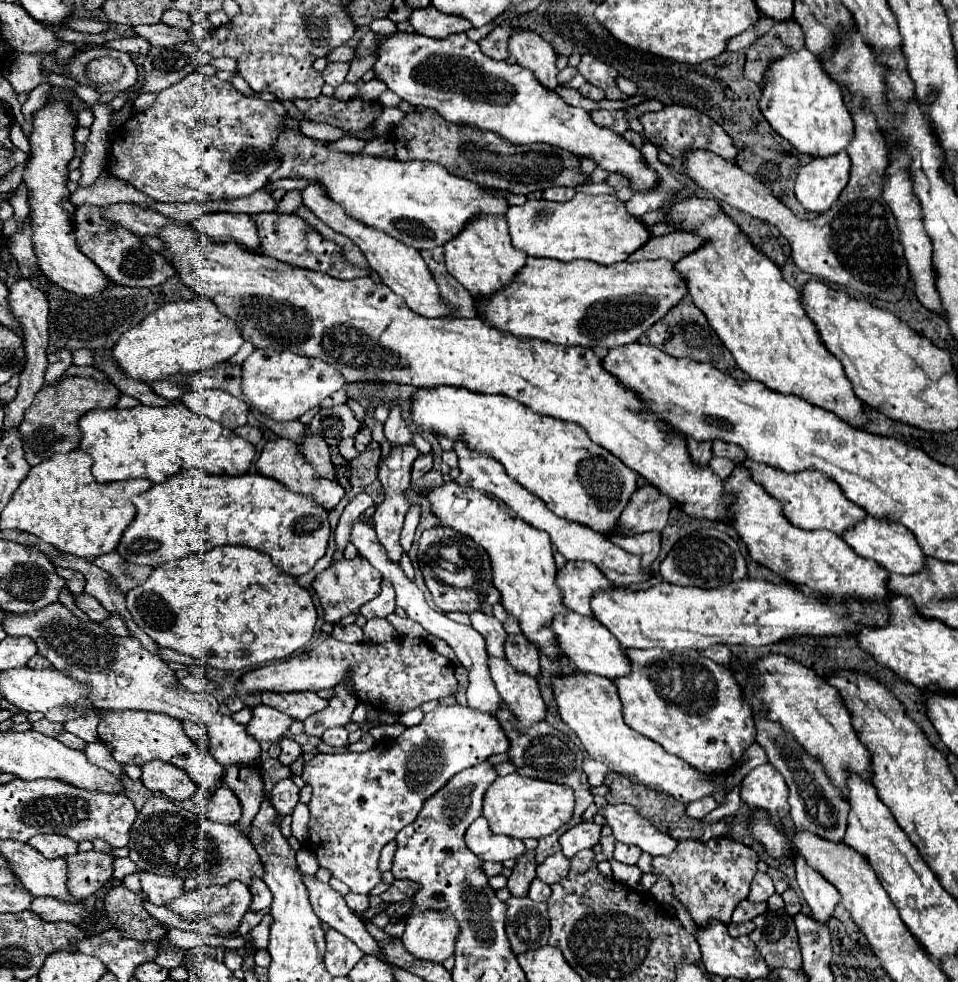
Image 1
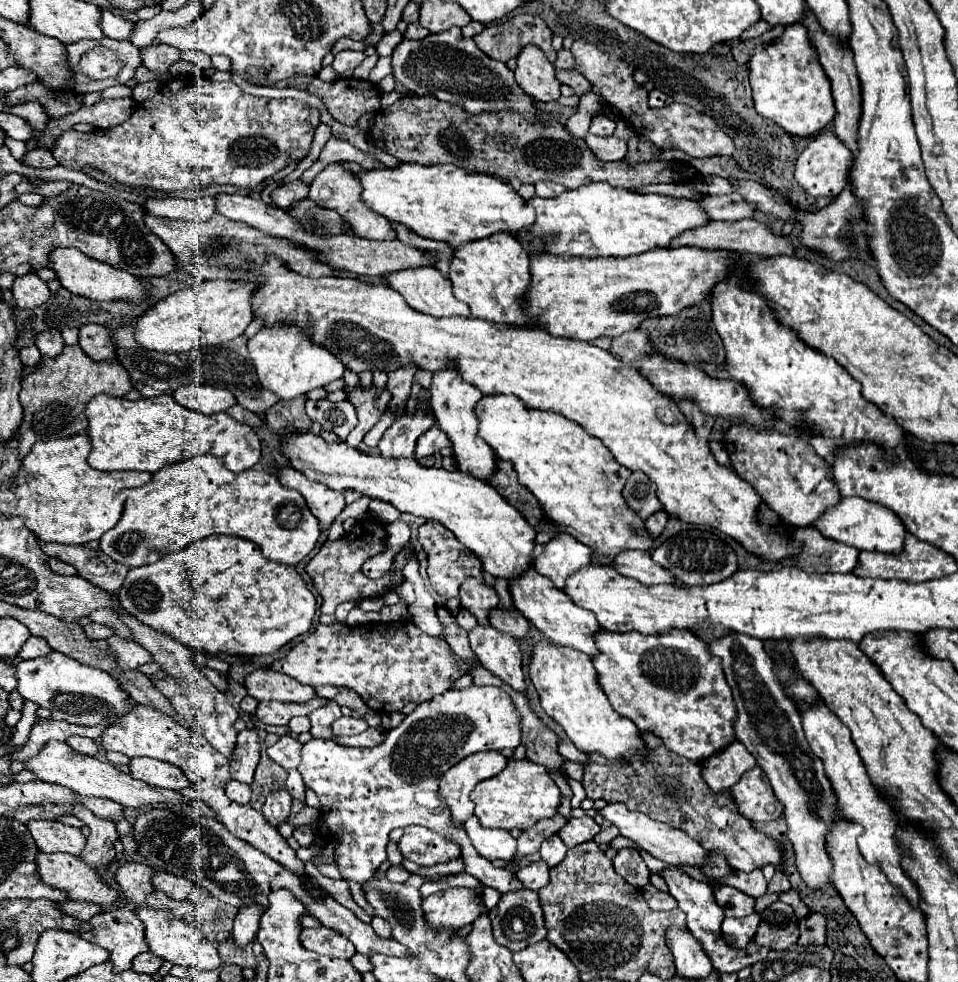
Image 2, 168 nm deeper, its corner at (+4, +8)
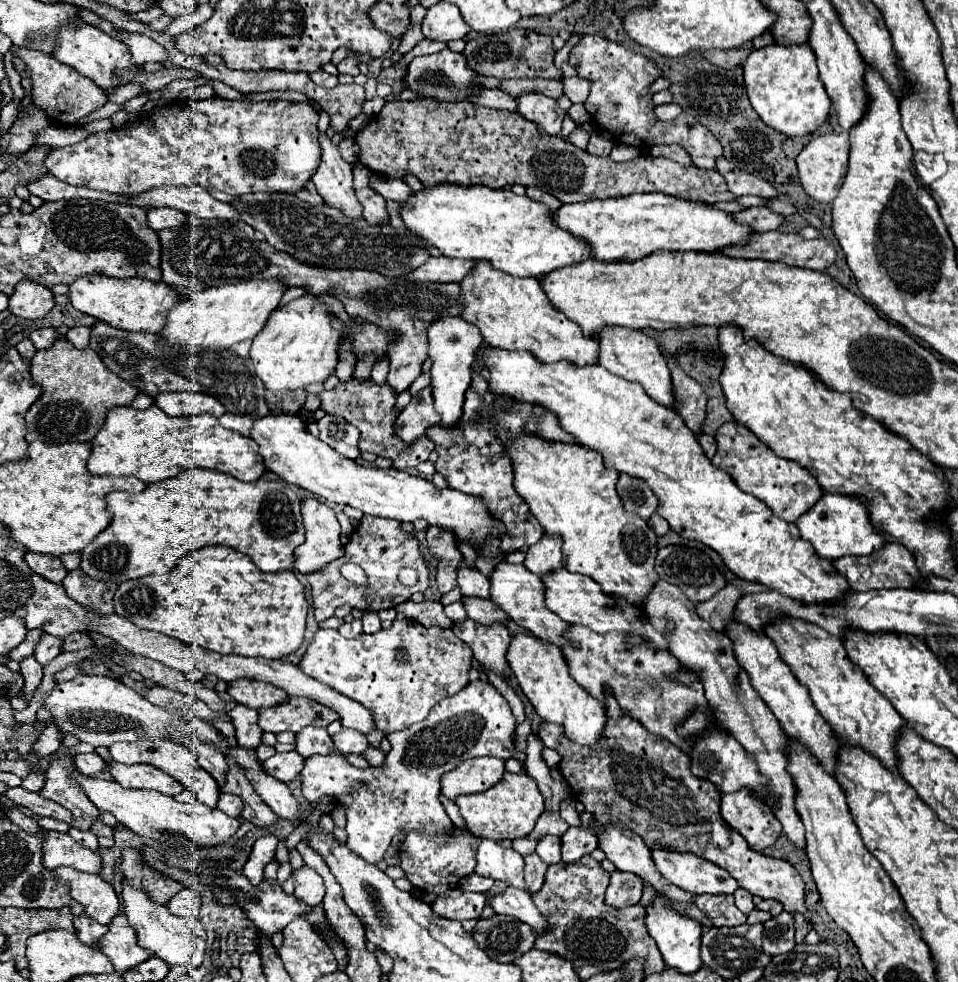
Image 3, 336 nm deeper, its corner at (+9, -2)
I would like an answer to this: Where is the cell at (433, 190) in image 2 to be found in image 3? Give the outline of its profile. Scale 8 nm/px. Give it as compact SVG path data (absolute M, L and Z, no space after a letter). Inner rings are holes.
M440 184L434 188L424 188L422 192L416 192L412 198L408 198L408 202L400 204L400 214L404 224L408 224L412 232L428 240L428 244L436 246L444 256L488 260L492 268L510 276L536 278L570 264L580 264L592 256L588 242L562 230L552 220L552 210L546 204L540 204L528 196L516 196L512 190L490 190L484 186L464 188L456 184Z

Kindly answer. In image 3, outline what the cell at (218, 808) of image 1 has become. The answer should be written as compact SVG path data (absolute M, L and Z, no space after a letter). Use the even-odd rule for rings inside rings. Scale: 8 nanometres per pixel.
M220 794L220 798L218 798L218 808L226 814L226 816L240 816L240 812L242 812L242 800L240 800L240 796L234 796L234 794Z

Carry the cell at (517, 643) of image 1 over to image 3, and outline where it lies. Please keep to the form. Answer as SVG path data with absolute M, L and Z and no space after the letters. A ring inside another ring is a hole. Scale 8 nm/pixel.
M466 596L462 598L464 610L468 618L480 622L480 624L492 624L492 622L508 622L508 616L492 602L492 600L480 600L476 596Z

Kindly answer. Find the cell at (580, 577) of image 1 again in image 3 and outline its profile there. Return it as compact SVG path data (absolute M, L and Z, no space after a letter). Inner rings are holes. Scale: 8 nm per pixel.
M544 534L540 538L540 544L534 544L528 548L524 566L538 576L544 576L546 572L550 572L554 568L560 568L562 566L562 540L560 540L560 536Z

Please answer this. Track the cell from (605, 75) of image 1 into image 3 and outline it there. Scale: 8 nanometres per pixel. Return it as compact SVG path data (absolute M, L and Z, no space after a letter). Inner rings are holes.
M582 36L580 44L570 54L570 64L576 68L580 78L590 82L590 94L584 102L588 114L600 126L600 130L608 132L614 138L614 142L630 144L636 148L678 144L690 154L694 166L716 168L716 158L722 156L722 146L712 136L712 132L702 126L694 116L680 114L676 120L670 122L656 120L653 94L650 92L652 82L662 76L656 62L616 42L610 42L604 36Z

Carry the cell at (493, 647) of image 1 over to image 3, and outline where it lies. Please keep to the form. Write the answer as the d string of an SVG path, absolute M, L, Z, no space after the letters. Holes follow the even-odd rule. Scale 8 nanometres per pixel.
M462 560L458 568L458 586L464 596L490 598L490 580L478 568L470 566L466 560Z

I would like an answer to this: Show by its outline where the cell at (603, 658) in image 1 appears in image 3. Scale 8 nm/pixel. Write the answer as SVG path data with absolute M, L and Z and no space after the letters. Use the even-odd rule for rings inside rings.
M502 560L502 562L494 568L494 572L492 572L492 576L490 576L490 598L492 598L518 626L522 626L524 630L528 630L528 632L532 632L534 636L538 636L538 638L542 638L542 640L548 640L548 642L552 642L552 644L556 644L556 646L566 644L564 638L562 638L562 634L564 634L564 630L566 630L568 624L566 624L560 616L556 616L554 612L550 612L550 610L546 608L546 604L544 604L544 584L542 584L540 576L528 572L528 568L526 568L524 564L510 564L510 562Z

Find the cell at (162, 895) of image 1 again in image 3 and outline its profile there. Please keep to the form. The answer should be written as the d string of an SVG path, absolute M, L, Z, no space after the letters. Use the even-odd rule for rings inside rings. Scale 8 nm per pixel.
M182 888L176 896L170 898L168 908L172 914L180 916L180 918L192 918L200 914L202 908L202 898L200 892L196 892L194 888Z

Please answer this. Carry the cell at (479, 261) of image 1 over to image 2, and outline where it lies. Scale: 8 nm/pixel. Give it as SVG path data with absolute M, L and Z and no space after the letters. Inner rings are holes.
M491 234L477 242L465 242L465 246L453 248L449 280L453 282L453 294L471 308L471 316L511 326L525 326L531 318L521 310L521 298L529 290L529 252L511 234Z

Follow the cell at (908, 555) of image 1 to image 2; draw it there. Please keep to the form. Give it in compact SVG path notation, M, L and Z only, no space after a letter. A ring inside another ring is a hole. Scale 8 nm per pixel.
M843 498L837 506L829 508L817 522L815 528L837 542L849 544L857 550L869 550L869 552L883 552L883 554L901 554L903 550L903 542L905 542L905 526L903 522L897 518L897 514L893 514L893 510L881 506L881 504L873 504L869 500L863 498Z

